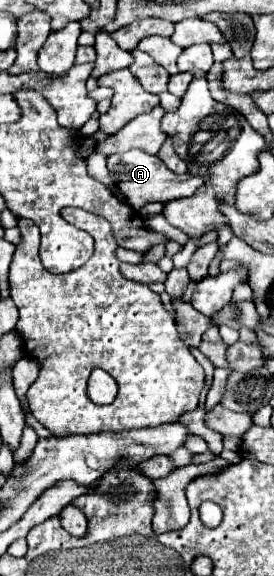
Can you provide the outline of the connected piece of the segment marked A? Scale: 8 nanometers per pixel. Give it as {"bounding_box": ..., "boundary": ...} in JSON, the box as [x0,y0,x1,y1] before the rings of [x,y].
{"bounding_box":[107,150,209,210],"boundary":[[[129,150],[123,154],[113,154],[107,158],[107,168],[111,172],[113,182],[119,186],[119,190],[125,194],[127,204],[135,210],[139,210],[141,206],[149,204],[149,202],[169,202],[169,200],[177,200],[177,198],[187,198],[193,196],[195,190],[205,184],[209,180],[207,174],[175,174],[173,170],[169,170],[163,160],[159,156],[141,152],[141,150]]]}

